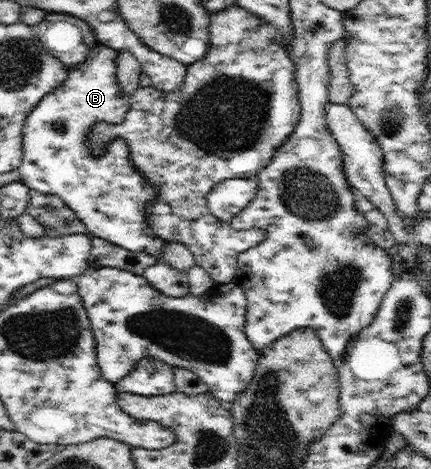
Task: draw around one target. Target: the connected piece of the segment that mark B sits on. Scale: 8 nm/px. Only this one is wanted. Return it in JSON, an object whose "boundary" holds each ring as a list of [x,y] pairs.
{"boundary":[[[97,44],[87,56],[85,65],[68,69],[67,81],[54,92],[47,94],[38,106],[33,108],[25,120],[23,130],[23,160],[18,168],[20,180],[30,189],[54,194],[67,204],[77,217],[83,221],[89,232],[120,247],[135,252],[145,252],[161,261],[161,251],[167,245],[165,240],[153,234],[147,222],[146,204],[156,200],[157,188],[153,188],[147,178],[131,162],[130,152],[123,138],[115,138],[107,145],[101,156],[89,154],[85,145],[85,134],[91,124],[105,121],[109,124],[122,124],[130,106],[130,98],[123,95],[118,88],[116,78],[116,62],[119,51]]]}

